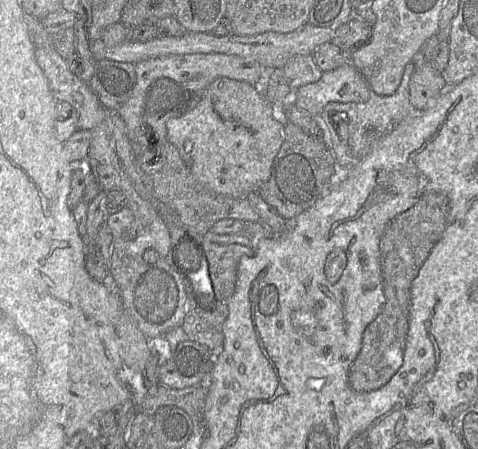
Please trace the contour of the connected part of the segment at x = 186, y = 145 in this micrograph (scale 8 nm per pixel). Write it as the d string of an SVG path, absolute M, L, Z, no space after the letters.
M220 77L215 79L204 91L201 100L190 112L168 120L167 140L179 151L181 158L191 171L192 175L208 189L222 195L236 199L244 199L259 188L270 178L273 162L284 141L284 126L273 117L273 105L266 99L264 94L254 85L245 81L238 81L230 78Z

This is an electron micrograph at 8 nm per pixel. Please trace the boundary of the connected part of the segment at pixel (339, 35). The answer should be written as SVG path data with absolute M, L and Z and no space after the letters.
M351 17L335 29L330 42L336 45L351 62L353 54L367 44L372 35L372 24L357 17Z

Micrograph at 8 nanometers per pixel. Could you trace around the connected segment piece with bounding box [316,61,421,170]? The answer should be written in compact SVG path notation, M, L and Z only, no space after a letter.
M413 61L405 67L397 91L392 95L378 95L371 90L366 102L329 102L317 116L322 139L331 147L336 161L348 170L369 154L377 143L409 116L420 114L409 99L410 78L415 69Z

